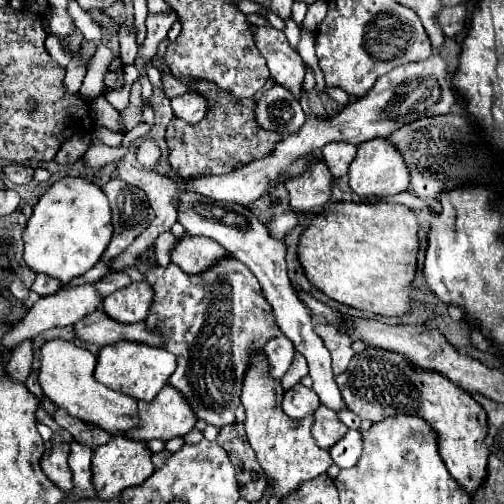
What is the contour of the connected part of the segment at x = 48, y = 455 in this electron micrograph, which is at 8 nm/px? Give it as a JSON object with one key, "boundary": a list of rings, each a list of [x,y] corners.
{"boundary":[[[53,444],[51,448],[45,450],[45,454],[41,458],[43,472],[53,480],[55,486],[59,486],[67,494],[73,488],[73,484],[71,484],[71,470],[67,466],[69,452],[71,452],[69,444]]]}

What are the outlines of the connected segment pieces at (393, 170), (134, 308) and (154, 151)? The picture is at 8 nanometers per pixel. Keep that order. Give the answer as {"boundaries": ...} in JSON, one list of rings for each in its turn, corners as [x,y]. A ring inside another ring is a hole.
{"boundaries":[[[[373,138],[373,140],[367,140],[357,146],[357,154],[355,154],[353,162],[349,164],[349,186],[355,194],[359,194],[359,196],[371,196],[371,194],[391,196],[391,194],[407,190],[409,180],[411,180],[411,174],[403,160],[403,154],[387,138]]],[[[147,280],[133,282],[103,300],[103,310],[119,322],[141,322],[147,316],[147,310],[153,300],[153,290]]],[[[149,140],[141,142],[141,146],[139,146],[139,154],[137,154],[137,160],[139,160],[143,166],[153,166],[153,164],[157,164],[159,156],[161,156],[161,150],[159,150],[153,142],[149,142]]]]}

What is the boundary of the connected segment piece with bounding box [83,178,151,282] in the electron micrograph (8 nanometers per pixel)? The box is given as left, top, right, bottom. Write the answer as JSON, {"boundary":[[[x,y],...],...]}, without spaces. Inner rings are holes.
{"boundary":[[[115,178],[115,180],[111,180],[111,182],[107,182],[107,184],[103,186],[103,190],[105,190],[105,194],[107,194],[107,198],[109,198],[109,204],[111,204],[113,224],[115,224],[115,236],[113,236],[113,240],[111,240],[107,252],[103,254],[101,264],[99,264],[99,266],[95,264],[95,268],[91,268],[89,272],[83,274],[83,280],[87,280],[87,282],[95,282],[95,280],[99,280],[101,276],[105,276],[105,274],[107,274],[107,260],[111,260],[113,256],[119,256],[119,254],[147,228],[147,224],[151,222],[151,206],[147,204],[145,192],[139,192],[139,188],[129,186],[129,184],[127,184],[125,180],[121,180],[121,178]]]}

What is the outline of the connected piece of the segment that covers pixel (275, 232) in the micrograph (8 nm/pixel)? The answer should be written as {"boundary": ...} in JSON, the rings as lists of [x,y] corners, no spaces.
{"boundary":[[[289,208],[289,210],[285,210],[283,214],[269,218],[269,220],[265,222],[265,226],[267,226],[267,230],[269,230],[269,234],[271,234],[273,240],[277,240],[277,242],[285,242],[287,234],[289,234],[289,232],[291,232],[303,218],[305,218],[305,214],[301,214],[301,216],[297,218],[297,214]]]}

